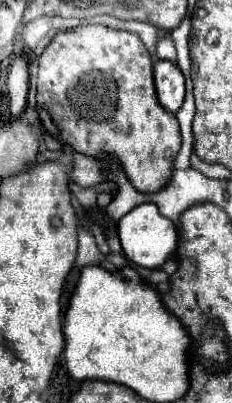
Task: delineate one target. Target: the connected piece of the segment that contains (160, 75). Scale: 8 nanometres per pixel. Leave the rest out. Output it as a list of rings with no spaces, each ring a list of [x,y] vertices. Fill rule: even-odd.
[[[158,61],[154,65],[154,87],[158,101],[170,113],[176,113],[184,103],[184,75],[176,65]]]

